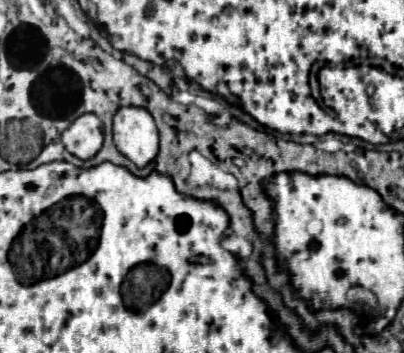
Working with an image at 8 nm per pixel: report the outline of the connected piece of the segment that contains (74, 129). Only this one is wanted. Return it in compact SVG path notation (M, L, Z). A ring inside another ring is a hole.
M84 114L76 118L64 132L62 142L70 154L74 154L80 160L90 160L104 142L102 134L102 122L94 114Z

